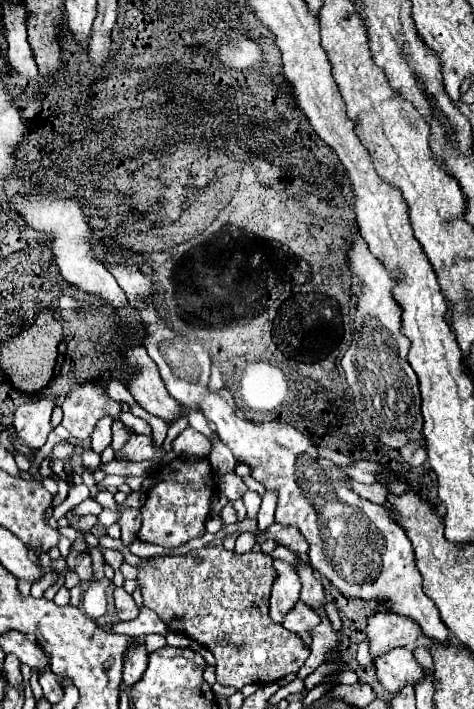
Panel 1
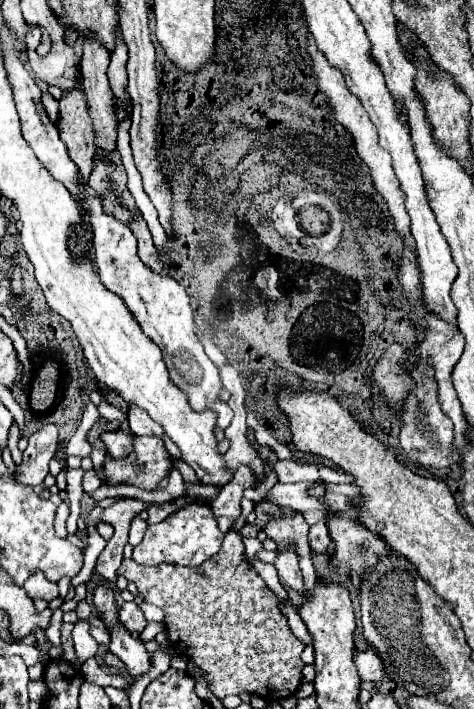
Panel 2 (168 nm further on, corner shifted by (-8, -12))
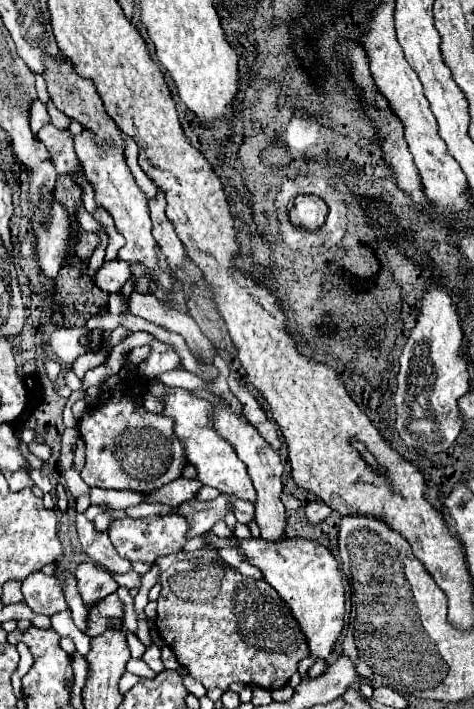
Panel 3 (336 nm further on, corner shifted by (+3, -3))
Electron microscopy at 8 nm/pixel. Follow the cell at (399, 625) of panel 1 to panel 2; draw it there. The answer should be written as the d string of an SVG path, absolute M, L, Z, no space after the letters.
M368 648L360 654L356 654L354 658L358 676L362 682L378 682L384 678L384 670L382 670L382 660L378 658L374 648Z

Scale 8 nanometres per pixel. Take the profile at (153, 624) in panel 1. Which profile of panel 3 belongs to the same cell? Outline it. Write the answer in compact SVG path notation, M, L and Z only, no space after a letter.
M41 571L29 575L23 581L23 595L25 603L33 609L33 613L43 613L51 617L53 613L67 609L67 601L59 581Z

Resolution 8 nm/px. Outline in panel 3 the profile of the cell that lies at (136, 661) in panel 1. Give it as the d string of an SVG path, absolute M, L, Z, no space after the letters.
M81 563L75 571L77 575L77 589L83 597L83 603L87 609L103 601L107 595L111 595L119 585L113 581L111 573L99 567L97 563Z

